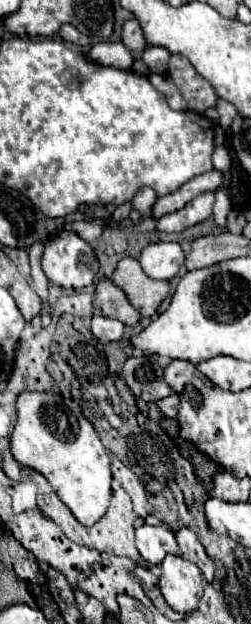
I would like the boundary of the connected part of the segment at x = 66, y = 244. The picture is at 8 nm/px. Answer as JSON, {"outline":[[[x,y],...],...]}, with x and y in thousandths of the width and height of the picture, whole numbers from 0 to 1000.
{"outline":[[[231,369],[191,381],[167,407],[167,433],[199,452],[239,462],[367,458],[390,439],[390,410],[375,397],[303,372]]]}

